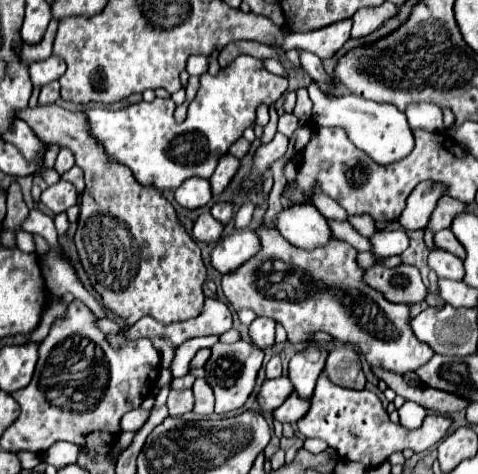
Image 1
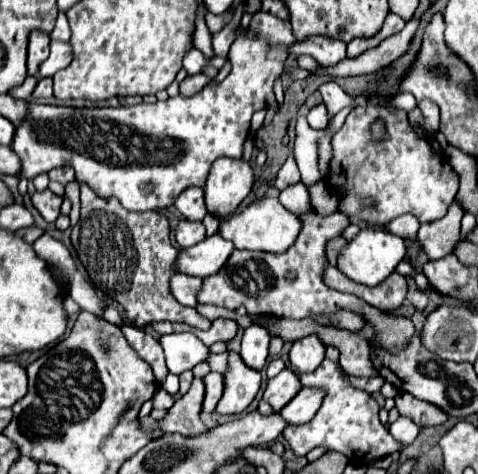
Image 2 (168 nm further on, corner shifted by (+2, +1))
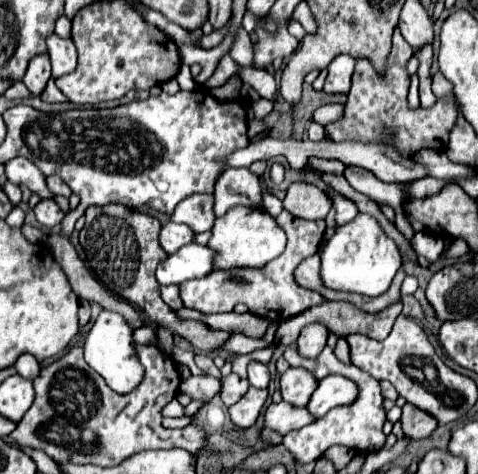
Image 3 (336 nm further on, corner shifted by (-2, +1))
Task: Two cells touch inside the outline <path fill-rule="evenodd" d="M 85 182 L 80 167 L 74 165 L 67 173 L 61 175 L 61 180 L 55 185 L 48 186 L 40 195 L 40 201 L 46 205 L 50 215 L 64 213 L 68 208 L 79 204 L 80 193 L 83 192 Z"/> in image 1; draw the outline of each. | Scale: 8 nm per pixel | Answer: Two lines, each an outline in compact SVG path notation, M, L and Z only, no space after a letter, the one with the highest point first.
M74 165L72 169L69 169L67 173L61 175L61 180L68 181L70 184L75 184L77 196L84 190L85 182L83 179L83 172L81 172L80 167L76 165Z
M58 180L55 185L48 186L45 191L42 191L40 201L46 205L50 215L55 216L79 204L79 197L77 196L75 184Z

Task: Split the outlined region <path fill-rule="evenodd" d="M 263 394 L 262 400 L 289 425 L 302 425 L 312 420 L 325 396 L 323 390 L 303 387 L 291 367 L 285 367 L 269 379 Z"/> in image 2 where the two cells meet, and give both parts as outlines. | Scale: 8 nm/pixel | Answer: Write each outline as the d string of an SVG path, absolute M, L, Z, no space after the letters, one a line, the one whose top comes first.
M285 367L274 378L268 380L266 390L262 400L268 402L274 411L279 412L282 407L294 398L301 388L302 384L295 370L291 367Z
M302 387L277 414L289 425L306 424L318 412L324 396L323 390Z

